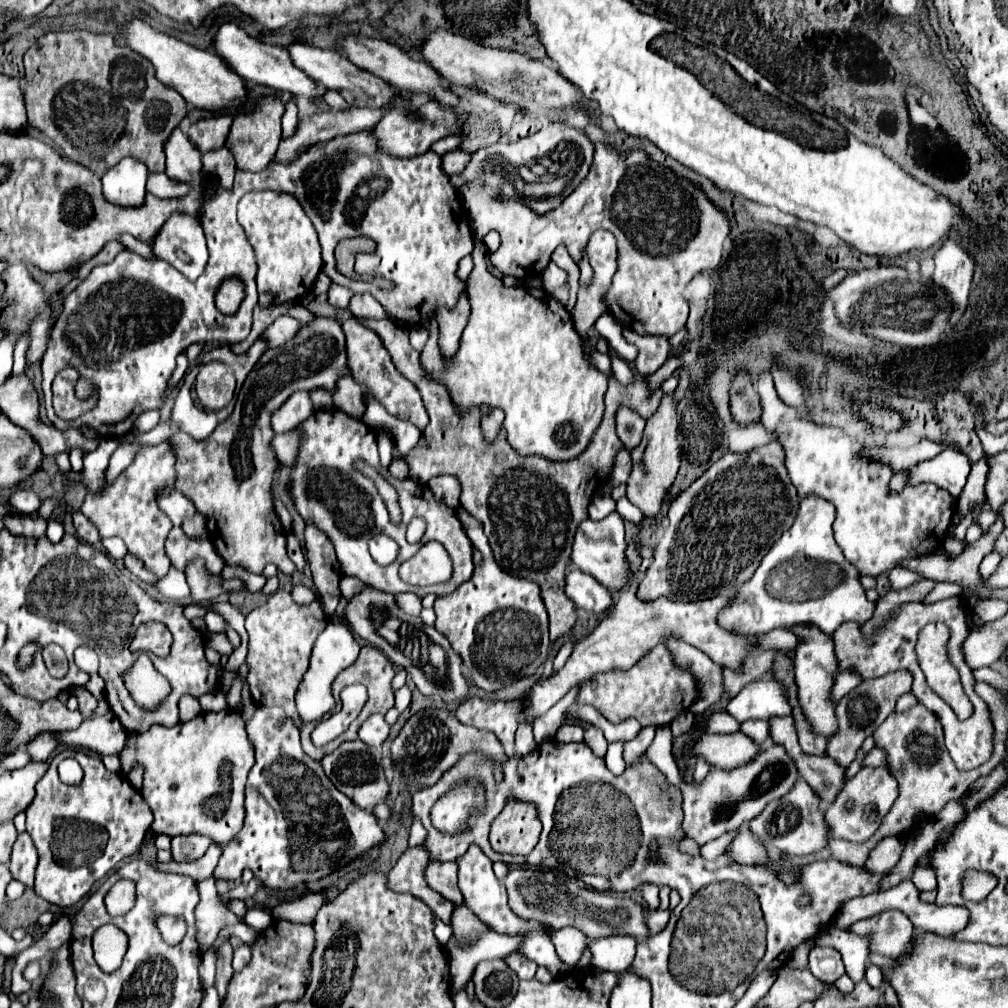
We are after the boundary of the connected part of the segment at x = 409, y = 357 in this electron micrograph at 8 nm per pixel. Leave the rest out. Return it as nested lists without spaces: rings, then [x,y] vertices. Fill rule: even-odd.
[[[358,318],[364,326],[368,326],[368,328],[372,328],[378,336],[380,336],[380,340],[382,340],[382,344],[384,346],[388,346],[388,352],[390,352],[390,356],[392,356],[392,362],[396,364],[396,370],[398,372],[402,372],[408,380],[414,380],[414,384],[418,386],[418,390],[420,390],[420,394],[424,394],[424,406],[426,406],[426,410],[428,410],[428,414],[430,414],[430,424],[426,426],[426,430],[422,432],[422,438],[420,438],[420,442],[408,452],[408,454],[400,454],[400,450],[396,448],[396,444],[394,444],[394,448],[392,448],[392,452],[394,452],[394,458],[400,458],[400,460],[404,460],[406,464],[408,464],[408,468],[410,468],[410,478],[412,480],[416,480],[416,482],[428,482],[430,478],[434,478],[434,476],[438,476],[438,474],[452,474],[452,476],[456,476],[460,482],[462,482],[462,496],[460,496],[460,504],[464,504],[470,512],[472,512],[472,516],[476,516],[478,520],[482,520],[482,524],[484,524],[484,534],[486,534],[486,538],[488,538],[488,542],[490,542],[490,548],[492,548],[492,552],[494,552],[494,560],[498,562],[498,566],[504,570],[504,572],[508,572],[508,574],[516,574],[516,576],[522,576],[522,578],[526,578],[526,580],[532,580],[532,582],[536,582],[538,586],[540,586],[540,596],[542,596],[542,602],[544,602],[544,606],[546,606],[546,612],[548,612],[548,620],[550,620],[550,640],[552,642],[556,642],[560,636],[564,636],[564,634],[568,634],[570,632],[570,628],[574,626],[574,622],[576,622],[576,608],[574,608],[574,604],[572,604],[572,600],[566,596],[566,592],[564,592],[564,580],[566,580],[566,566],[570,564],[570,552],[572,552],[572,540],[574,540],[574,534],[576,534],[576,528],[578,528],[578,516],[582,516],[582,514],[586,514],[586,498],[592,498],[594,496],[594,492],[596,492],[596,488],[598,488],[598,484],[600,486],[604,486],[606,484],[606,480],[608,480],[608,476],[610,476],[610,472],[612,472],[612,464],[614,464],[614,456],[618,454],[618,450],[622,448],[622,442],[616,434],[615,428],[615,415],[620,408],[620,406],[628,406],[628,408],[632,408],[636,410],[644,419],[648,419],[651,417],[654,412],[656,412],[656,408],[658,408],[658,404],[660,404],[660,398],[664,396],[664,392],[662,390],[650,390],[650,386],[648,386],[648,382],[646,382],[646,378],[642,378],[640,376],[640,380],[636,382],[636,384],[632,384],[630,388],[622,388],[614,378],[608,382],[608,392],[606,392],[606,410],[604,410],[604,418],[600,423],[600,426],[597,428],[593,435],[592,444],[588,444],[588,448],[580,454],[580,456],[576,456],[576,460],[566,460],[566,462],[552,462],[552,460],[544,460],[542,456],[520,456],[510,444],[508,444],[508,440],[506,440],[506,430],[504,430],[504,426],[502,426],[502,430],[498,432],[498,436],[496,436],[496,440],[494,442],[488,442],[486,438],[484,438],[484,434],[482,434],[482,428],[480,428],[480,420],[482,420],[482,416],[484,414],[490,414],[490,410],[492,408],[488,408],[488,406],[484,406],[484,408],[472,408],[472,410],[466,410],[466,414],[464,412],[460,412],[454,404],[452,404],[452,398],[450,398],[450,394],[448,394],[448,388],[444,388],[444,384],[438,384],[424,368],[422,368],[422,364],[420,364],[420,354],[412,348],[411,344],[408,344],[408,332],[398,324],[398,322],[394,322],[394,320],[390,320],[390,318],[386,318],[386,320],[370,320],[370,318]],[[482,484],[490,484],[490,490],[482,490],[480,486]],[[494,496],[494,520],[492,520],[492,508],[490,508],[490,498]]]

